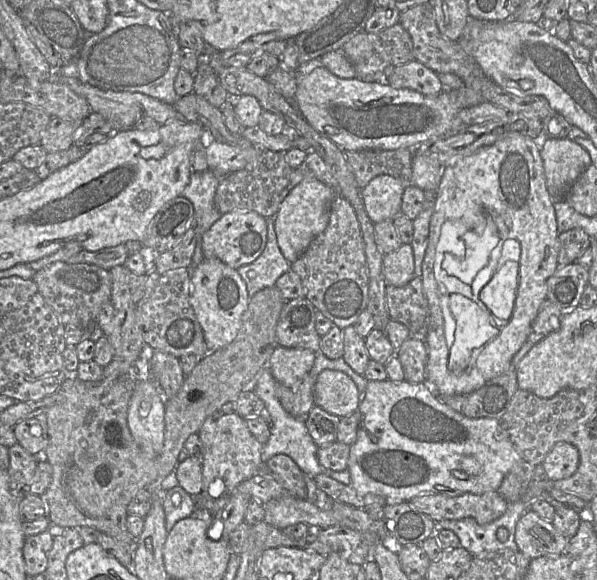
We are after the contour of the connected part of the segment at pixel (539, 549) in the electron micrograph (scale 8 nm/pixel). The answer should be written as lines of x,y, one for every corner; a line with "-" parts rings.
530,509
525,511
516,524
515,542
519,550
530,559
565,553
567,541
552,522

